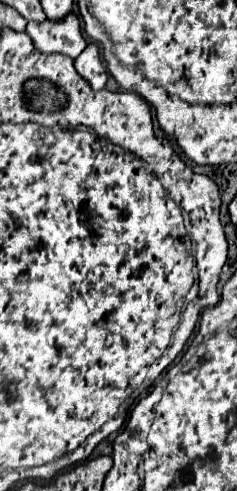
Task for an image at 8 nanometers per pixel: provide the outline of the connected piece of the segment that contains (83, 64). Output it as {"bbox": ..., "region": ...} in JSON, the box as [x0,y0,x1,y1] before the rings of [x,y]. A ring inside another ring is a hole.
{"bbox":[74,44,108,90],"region":[[[88,44],[84,48],[84,52],[74,60],[74,66],[78,70],[78,74],[88,80],[88,84],[94,88],[94,90],[102,90],[106,86],[106,80],[108,80],[108,74],[106,74],[106,68],[102,66],[102,60],[100,60],[100,50],[96,44]]]}

